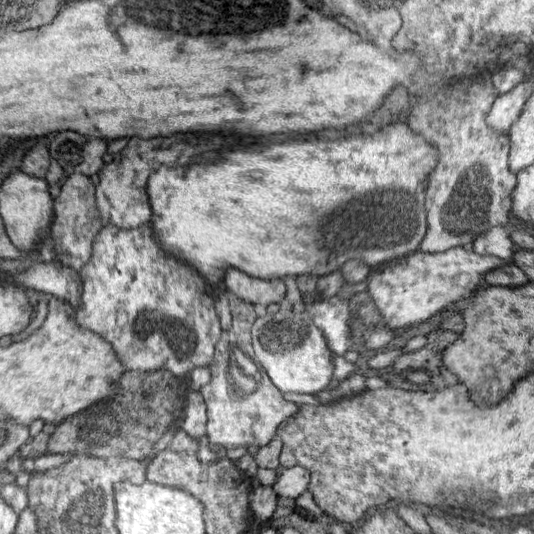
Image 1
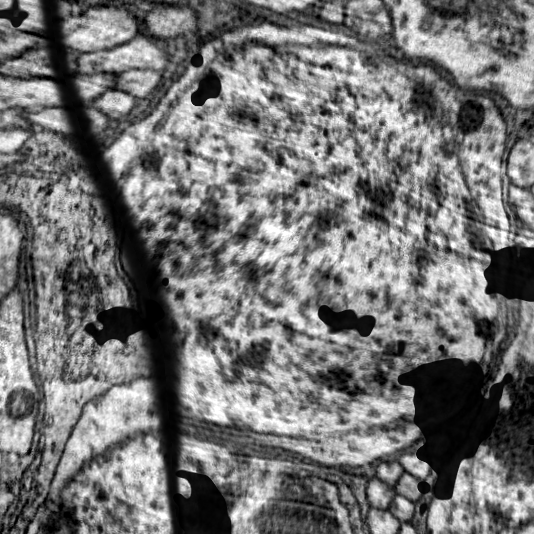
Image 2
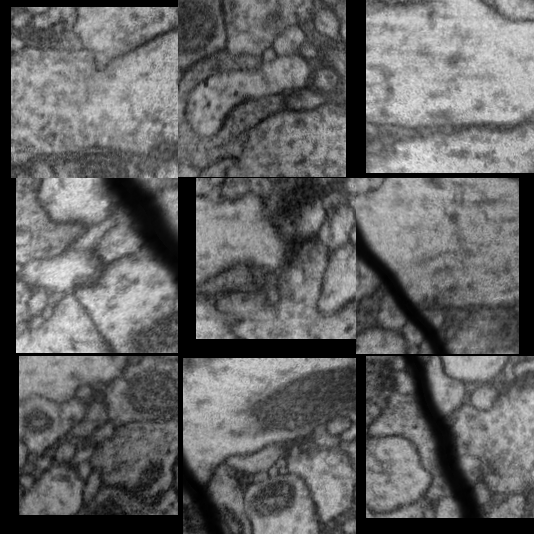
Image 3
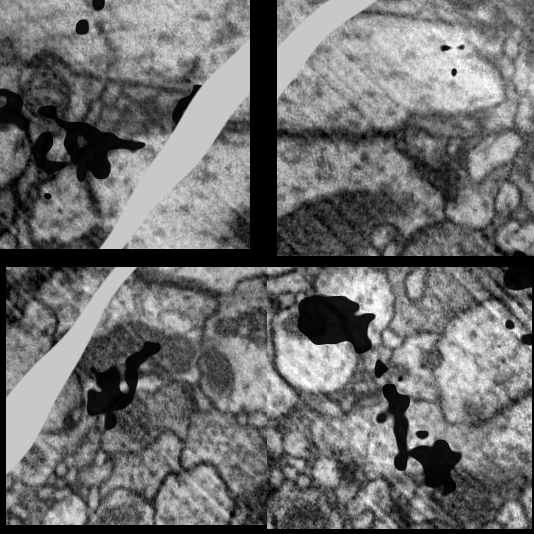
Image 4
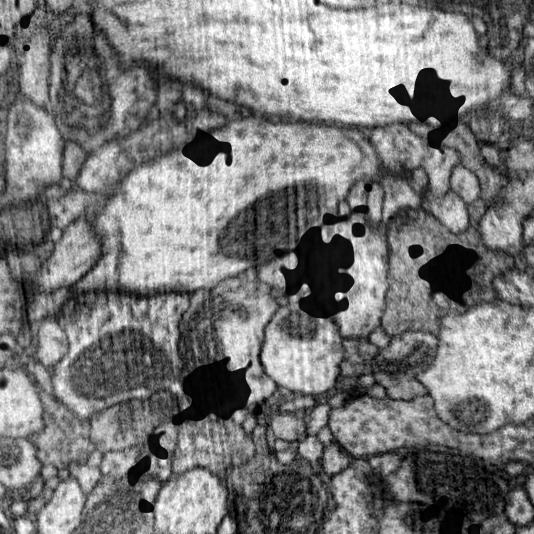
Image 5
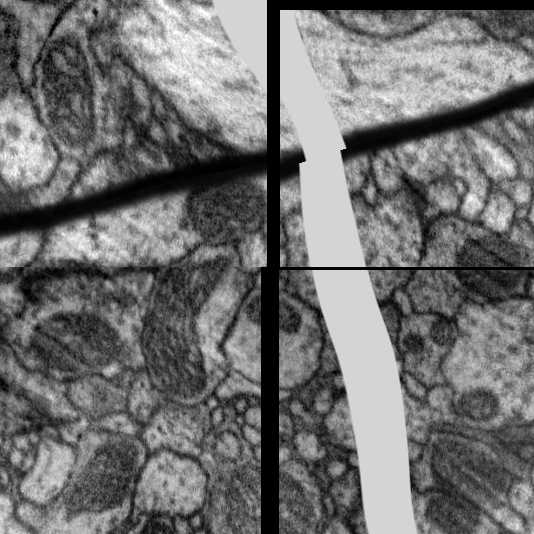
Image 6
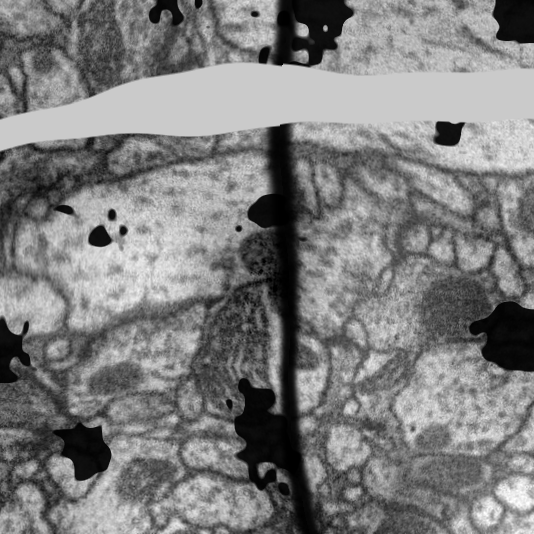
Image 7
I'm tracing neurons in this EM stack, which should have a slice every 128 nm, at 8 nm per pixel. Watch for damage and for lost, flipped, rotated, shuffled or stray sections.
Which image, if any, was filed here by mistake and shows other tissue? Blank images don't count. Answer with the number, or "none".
2

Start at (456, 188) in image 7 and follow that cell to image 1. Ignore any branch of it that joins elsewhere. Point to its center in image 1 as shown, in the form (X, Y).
(497, 243)

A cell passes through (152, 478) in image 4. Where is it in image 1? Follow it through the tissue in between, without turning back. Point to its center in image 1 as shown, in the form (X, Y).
(73, 502)

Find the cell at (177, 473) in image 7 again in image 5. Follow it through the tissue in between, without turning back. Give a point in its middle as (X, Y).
(117, 523)

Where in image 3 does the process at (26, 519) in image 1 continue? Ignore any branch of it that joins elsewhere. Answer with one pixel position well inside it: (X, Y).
(94, 485)

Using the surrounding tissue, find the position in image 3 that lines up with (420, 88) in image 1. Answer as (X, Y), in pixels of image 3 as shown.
(238, 252)

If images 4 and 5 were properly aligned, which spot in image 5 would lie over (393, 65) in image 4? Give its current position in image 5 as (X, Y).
(369, 65)

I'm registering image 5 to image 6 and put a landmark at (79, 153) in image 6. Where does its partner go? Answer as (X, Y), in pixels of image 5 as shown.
(95, 124)

